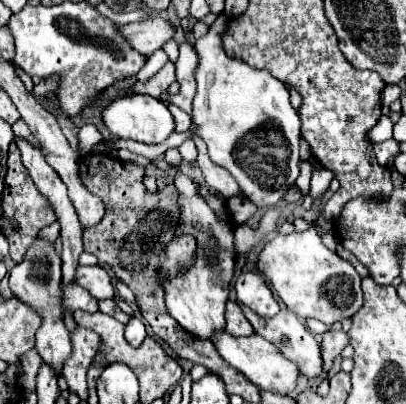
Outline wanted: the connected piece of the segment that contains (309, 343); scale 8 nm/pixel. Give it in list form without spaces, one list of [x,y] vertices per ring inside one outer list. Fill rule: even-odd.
[[[242,305],[242,311],[244,311],[246,319],[250,321],[250,325],[254,327],[254,333],[260,335],[260,337],[264,337],[264,339],[268,339],[270,343],[276,343],[276,349],[280,349],[280,353],[282,353],[286,359],[294,361],[296,367],[298,367],[298,371],[300,371],[306,379],[314,381],[314,379],[318,379],[318,377],[322,375],[322,353],[320,353],[320,345],[318,345],[318,341],[314,339],[314,335],[302,325],[302,321],[300,321],[292,311],[282,309],[282,311],[280,311],[276,317],[272,317],[272,319],[260,319],[258,315],[254,315],[252,309],[248,309],[248,307],[244,307],[244,305]]]

